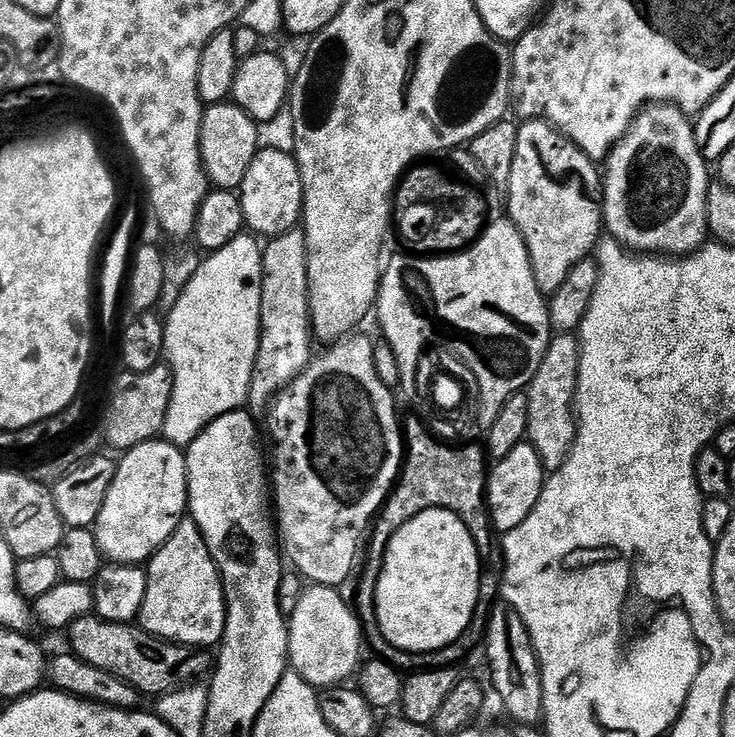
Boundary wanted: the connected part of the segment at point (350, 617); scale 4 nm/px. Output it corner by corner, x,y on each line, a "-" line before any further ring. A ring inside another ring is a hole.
323,586
305,587
304,593
300,596
298,606
290,613
290,619
288,620
288,629
294,638
292,662
295,675
298,677
299,683
305,684
311,692
317,693
324,698
328,698
331,692
336,692
339,688
348,688
351,684
362,683
364,671
368,668
368,659
374,656
372,640
366,634
366,630
361,625
357,613
350,607
349,601
347,604
339,596
340,594
335,588
-
324,651
336,652
337,658
340,659
336,664
337,669
332,668
328,672
328,660
324,657

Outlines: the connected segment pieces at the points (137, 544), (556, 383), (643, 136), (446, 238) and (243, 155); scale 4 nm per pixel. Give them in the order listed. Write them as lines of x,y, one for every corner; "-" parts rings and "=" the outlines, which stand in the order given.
163,438
142,442
138,446
127,449
127,451
125,451
121,456
124,457
119,457
116,466
116,473
114,474
114,482
106,494
106,502
102,502
102,510
96,519
94,535
96,537
96,544
100,547
101,553
103,553
109,561
117,564
143,565
145,562
151,560
152,555
154,555
154,553
157,552
165,542
167,542
170,538
170,534
174,534
174,530
178,530
178,526
186,519
186,513
188,512
188,457
185,449
181,447
181,445
172,444
170,441
=
560,334
546,350
546,358
526,389
528,397
527,439
538,450
545,473
557,472
572,452
576,441
577,421
574,419
576,383
580,373
580,341
575,335
=
653,102
641,111
636,117
635,124
632,125
627,136
620,139
619,144
612,149
606,161
606,171
602,176
602,203
604,206
604,222
609,232
621,244
645,254
671,254
673,257
683,256
690,252
695,252
697,248
704,247
710,236
708,226
708,190
710,179
708,180
709,161
706,159
706,153
702,147
701,141
696,141
696,132
692,129
692,124
688,121
689,113
678,104
667,102
=
424,166
413,167
396,189
394,216
400,219
401,238
417,240
424,254
455,254
471,248
490,220
483,194
436,168
420,167
=
235,102
209,104
200,127
200,159
208,179
217,189
236,190
246,178
250,164
262,147
257,121
247,116

